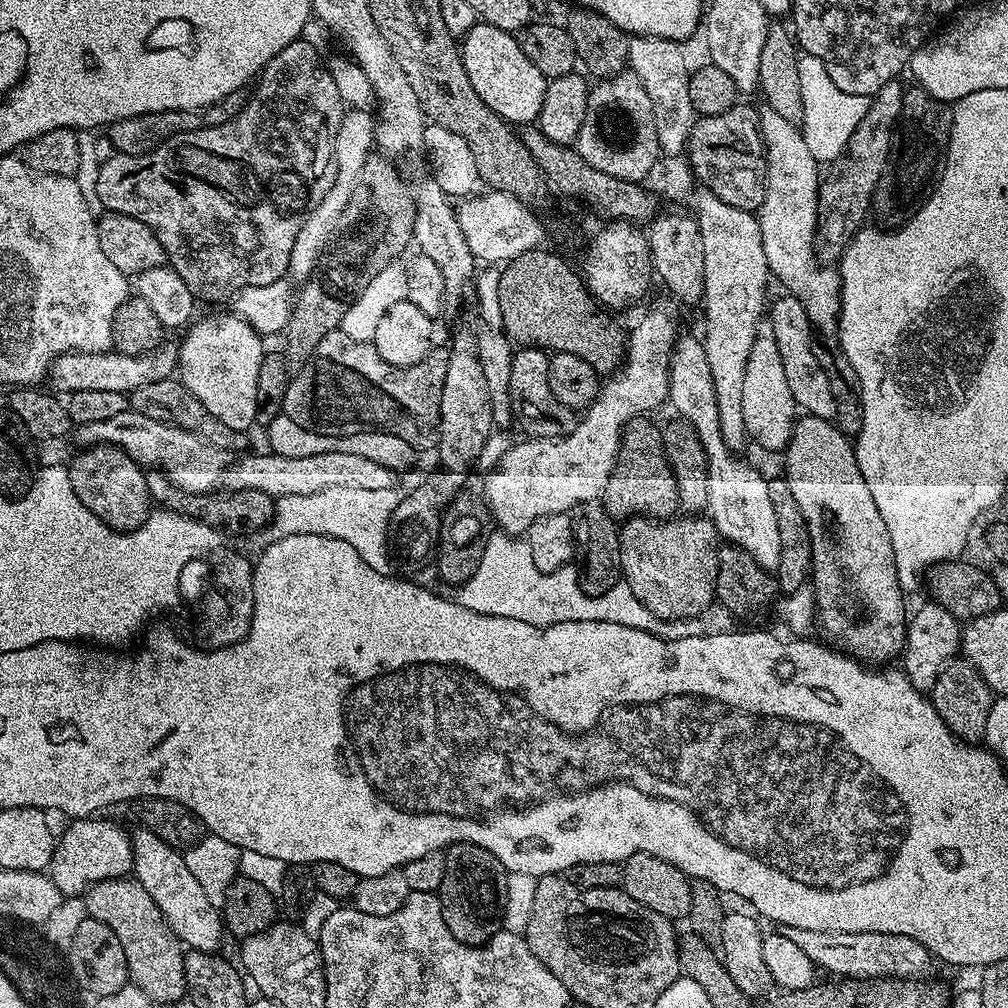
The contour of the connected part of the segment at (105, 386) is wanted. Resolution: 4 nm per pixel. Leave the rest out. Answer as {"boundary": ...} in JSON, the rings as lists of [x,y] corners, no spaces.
{"boundary":[[[161,342],[154,350],[150,350],[141,356],[122,354],[115,350],[109,350],[107,352],[68,352],[65,356],[59,356],[52,363],[52,367],[48,370],[46,380],[47,383],[52,383],[53,386],[51,385],[51,387],[60,394],[77,392],[78,390],[118,390],[125,394],[131,394],[134,390],[138,390],[138,386],[146,386],[146,382],[162,382],[163,380],[169,379],[177,371],[178,348],[175,343],[168,343]]]}

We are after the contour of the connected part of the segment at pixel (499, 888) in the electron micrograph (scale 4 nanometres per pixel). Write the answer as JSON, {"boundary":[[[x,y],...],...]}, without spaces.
{"boundary":[[[451,844],[444,852],[444,857],[446,878],[442,878],[438,895],[446,930],[450,930],[450,934],[454,934],[458,942],[479,948],[480,945],[487,944],[495,932],[501,931],[508,872],[502,862],[498,862],[494,854],[490,854],[490,850],[477,844]]]}

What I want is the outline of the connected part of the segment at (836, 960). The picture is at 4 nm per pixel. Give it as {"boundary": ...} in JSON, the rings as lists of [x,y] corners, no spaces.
{"boundary":[[[784,928],[782,936],[794,942],[817,969],[825,968],[836,978],[875,982],[889,978],[924,978],[934,965],[934,957],[920,942],[905,936],[881,932],[823,932]]]}

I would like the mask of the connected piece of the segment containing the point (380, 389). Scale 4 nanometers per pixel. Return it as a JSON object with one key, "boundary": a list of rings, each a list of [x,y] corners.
{"boundary":[[[337,330],[326,334],[326,338],[318,342],[307,364],[297,371],[300,373],[289,379],[282,412],[298,422],[298,426],[306,426],[306,430],[314,430],[318,434],[349,436],[363,432],[385,432],[402,438],[402,442],[414,450],[428,448],[431,444],[433,447],[440,439],[440,402],[447,365],[447,355],[443,351],[433,350],[414,366],[390,366],[390,362],[378,354],[371,342],[355,340],[350,338],[350,334]]]}

